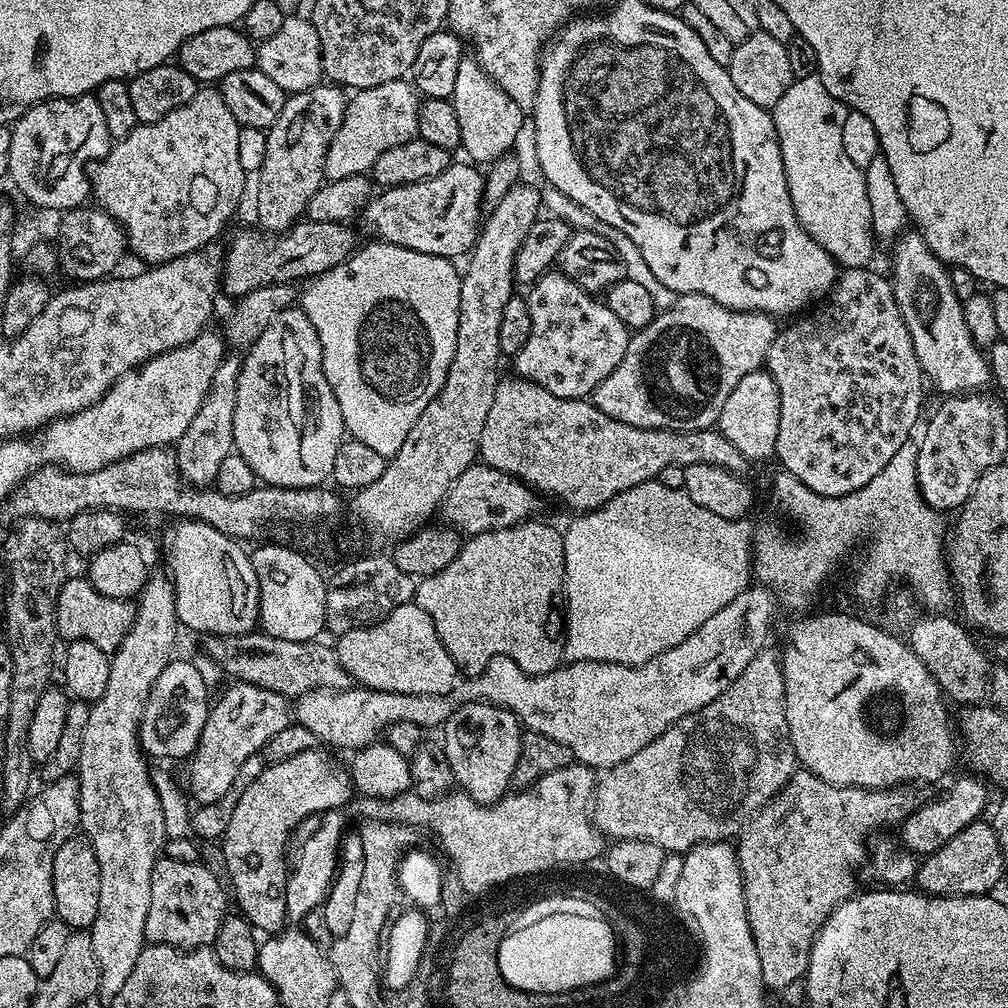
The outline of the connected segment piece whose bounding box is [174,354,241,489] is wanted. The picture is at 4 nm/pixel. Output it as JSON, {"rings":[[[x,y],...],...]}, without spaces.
{"rings":[[[236,354],[225,355],[224,361],[214,370],[214,378],[210,382],[210,390],[194,416],[190,426],[186,426],[186,434],[174,445],[178,470],[185,484],[194,488],[207,488],[215,485],[220,464],[234,451],[234,398],[238,394],[238,374],[241,357]]]}

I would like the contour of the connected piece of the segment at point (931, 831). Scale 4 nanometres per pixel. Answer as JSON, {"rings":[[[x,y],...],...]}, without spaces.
{"rings":[[[967,774],[961,780],[956,780],[948,788],[945,796],[940,796],[937,800],[921,803],[904,819],[902,827],[899,829],[898,839],[904,845],[907,852],[913,852],[917,858],[929,856],[932,852],[937,852],[950,838],[957,836],[966,826],[981,819],[985,815],[984,807],[988,804],[989,785],[983,779],[975,775]]]}

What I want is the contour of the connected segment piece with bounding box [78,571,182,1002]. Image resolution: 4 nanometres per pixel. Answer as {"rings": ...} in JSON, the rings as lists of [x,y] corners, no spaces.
{"rings":[[[153,571],[135,601],[136,617],[123,639],[122,646],[111,653],[110,679],[106,681],[106,691],[88,709],[86,730],[82,733],[82,750],[78,765],[80,782],[80,827],[94,846],[98,858],[98,870],[102,878],[102,890],[98,890],[98,914],[94,918],[90,935],[94,948],[94,958],[100,971],[99,999],[110,1002],[122,990],[138,954],[146,947],[146,910],[150,910],[150,882],[158,859],[156,851],[163,849],[166,837],[163,830],[162,808],[158,794],[151,782],[151,771],[146,753],[140,746],[140,720],[144,717],[144,703],[148,700],[158,674],[174,659],[176,631],[182,625],[176,613],[176,595],[171,575],[163,571]]]}

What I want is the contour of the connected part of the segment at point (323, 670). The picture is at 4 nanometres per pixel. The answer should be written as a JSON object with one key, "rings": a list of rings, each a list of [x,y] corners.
{"rings":[[[253,630],[237,636],[209,635],[205,640],[208,641],[202,646],[203,651],[218,664],[225,677],[274,690],[285,698],[295,698],[323,688],[342,692],[354,684],[352,675],[342,666],[335,647],[331,643],[320,644],[319,639],[286,642],[286,638],[274,638],[262,630]]]}

